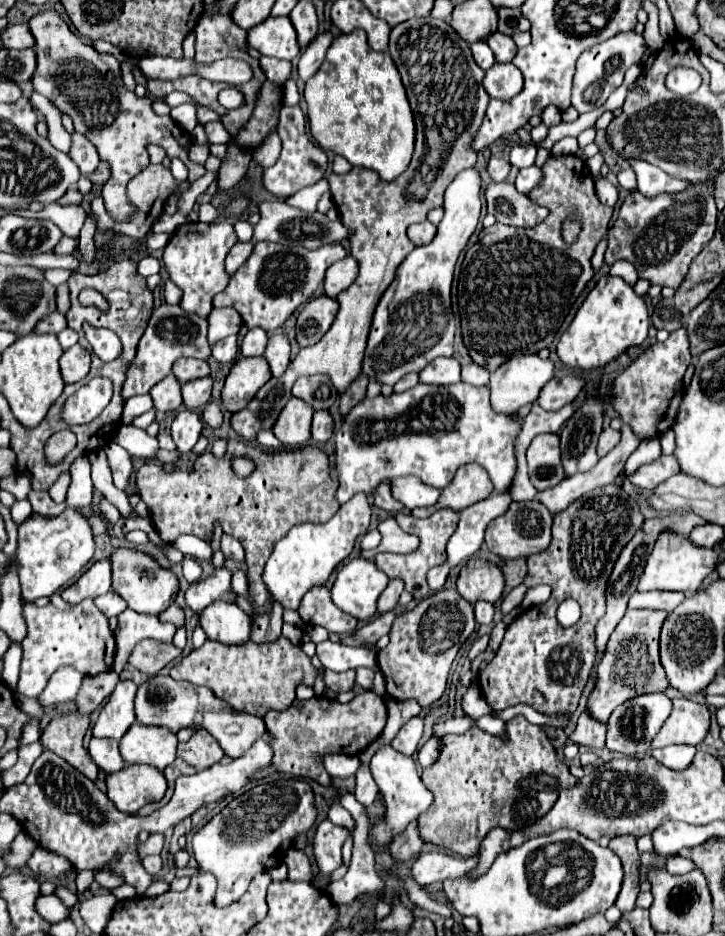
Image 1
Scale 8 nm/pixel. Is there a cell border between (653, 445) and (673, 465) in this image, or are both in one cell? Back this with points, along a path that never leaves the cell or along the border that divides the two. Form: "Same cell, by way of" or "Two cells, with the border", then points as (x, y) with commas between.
Two cells, with the border (625, 474), (633, 473), (639, 466), (643, 466), (643, 464), (648, 464), (650, 461), (656, 460), (662, 454)

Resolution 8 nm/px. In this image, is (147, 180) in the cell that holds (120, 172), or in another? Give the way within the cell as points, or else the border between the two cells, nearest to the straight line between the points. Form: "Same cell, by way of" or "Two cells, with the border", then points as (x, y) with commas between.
Two cells, with the border (129, 216), (134, 212), (134, 207), (126, 199), (127, 184), (139, 172), (147, 168), (150, 163)

